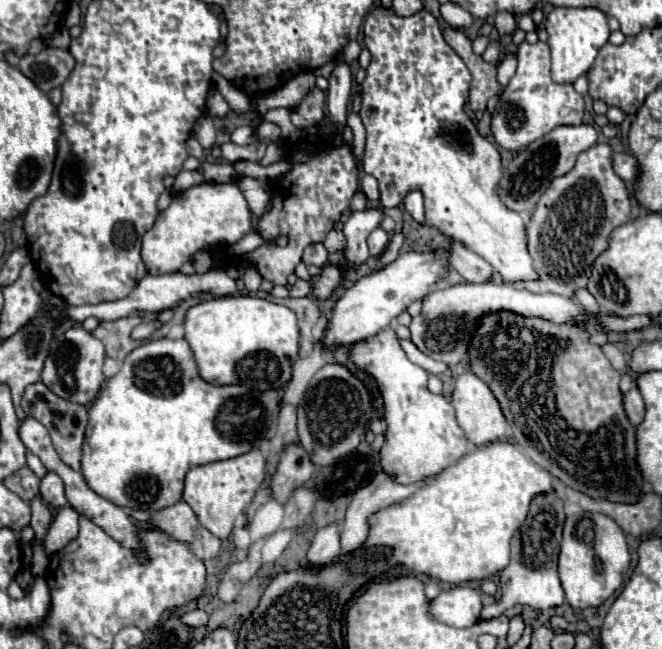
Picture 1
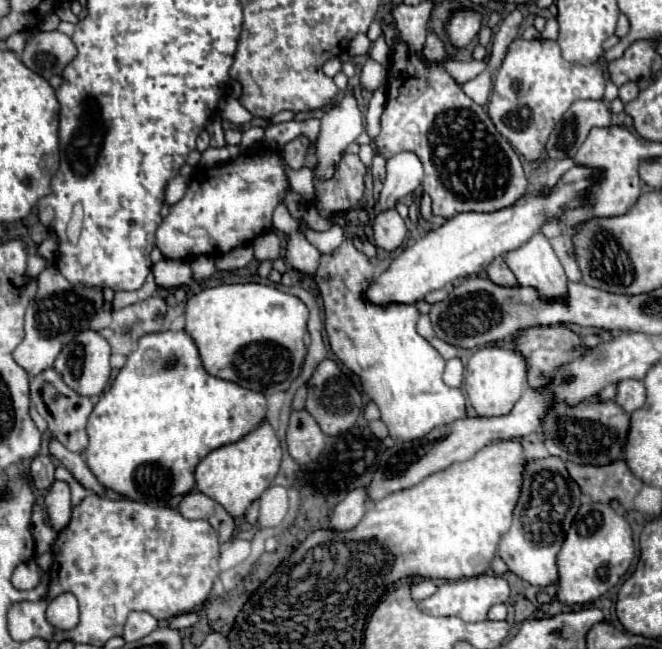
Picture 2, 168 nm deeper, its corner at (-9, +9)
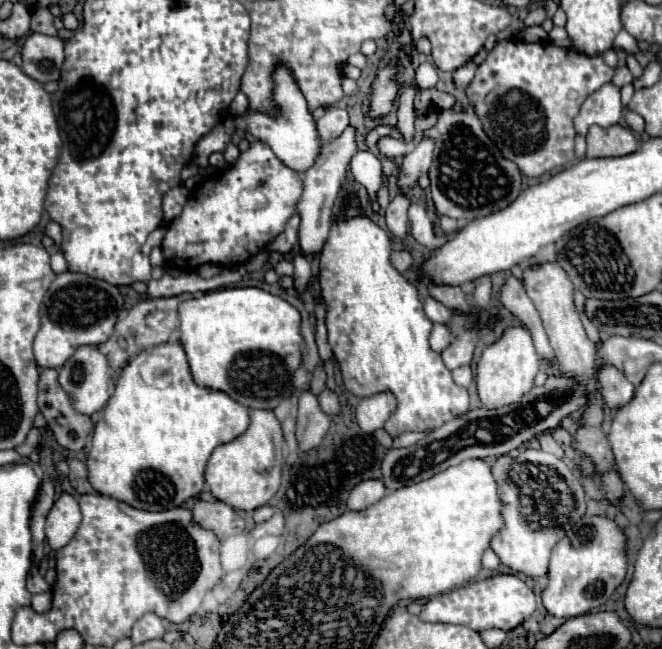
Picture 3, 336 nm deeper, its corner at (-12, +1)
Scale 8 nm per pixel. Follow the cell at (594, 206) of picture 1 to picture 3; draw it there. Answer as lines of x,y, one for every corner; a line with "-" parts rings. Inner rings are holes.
612,125
608,129
590,127
586,157
624,157
638,151
638,141
634,133
624,125

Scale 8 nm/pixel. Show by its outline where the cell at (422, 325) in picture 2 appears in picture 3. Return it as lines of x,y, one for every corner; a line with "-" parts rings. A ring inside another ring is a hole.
434,323
432,333
430,333
430,347
434,351
442,353
450,345
450,341
452,341
452,335
450,335
448,327
446,325
440,325
440,323

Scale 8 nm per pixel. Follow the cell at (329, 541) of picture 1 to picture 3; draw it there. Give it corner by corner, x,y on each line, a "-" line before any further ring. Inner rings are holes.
370,479
370,481
362,481
358,483
350,495
348,495
348,509
350,511
364,511
366,507
370,507
372,503
380,501
382,497
386,495
386,487
382,481
376,481
376,479

